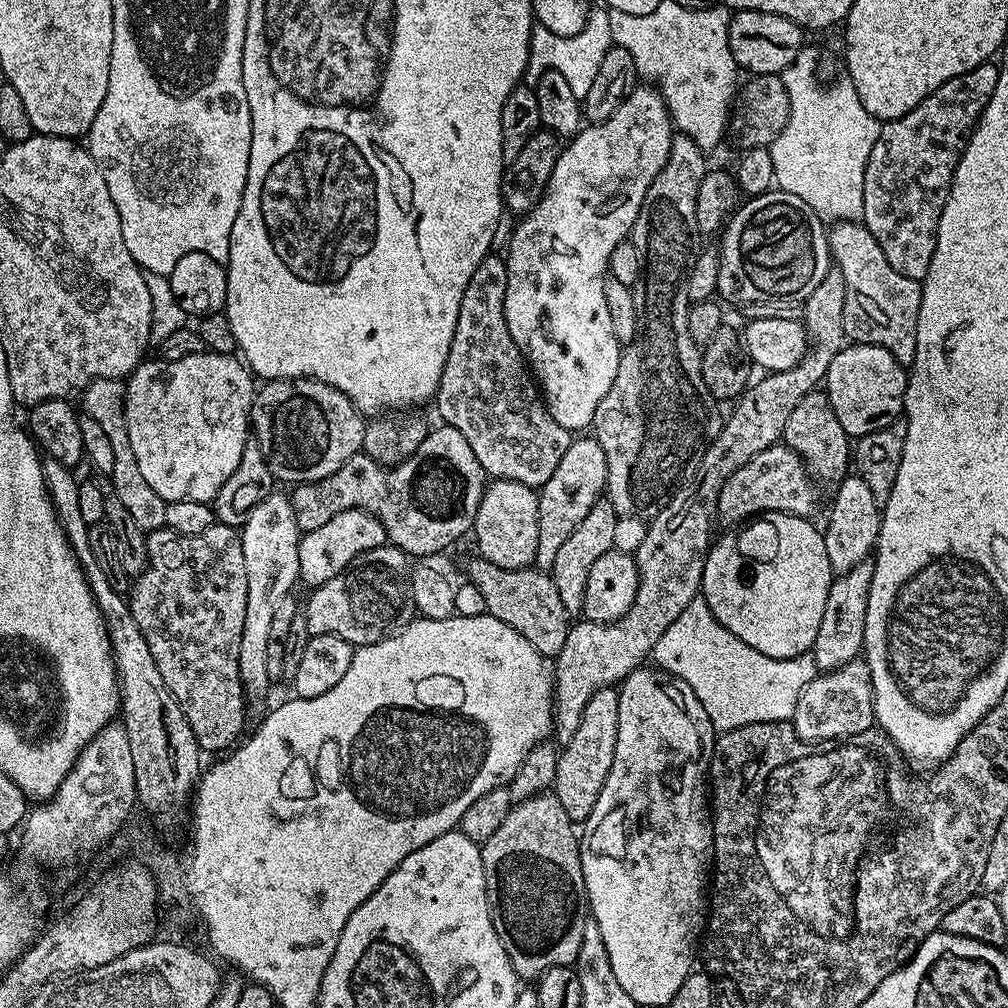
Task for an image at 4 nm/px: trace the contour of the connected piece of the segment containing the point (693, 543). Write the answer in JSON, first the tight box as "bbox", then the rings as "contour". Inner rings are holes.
{"bbox":[554,266,846,745],"contour":[[[832,266],[826,278],[822,278],[818,287],[802,301],[802,323],[810,341],[802,362],[785,372],[761,375],[757,384],[755,381],[744,389],[735,401],[736,409],[729,416],[727,413],[719,434],[696,463],[696,469],[672,493],[664,509],[651,517],[646,538],[642,538],[642,546],[638,546],[634,554],[638,566],[638,594],[634,594],[630,610],[609,624],[580,618],[577,624],[575,621],[569,627],[565,644],[554,657],[554,740],[557,745],[568,744],[570,738],[574,738],[586,702],[590,702],[598,690],[619,685],[634,669],[641,667],[651,657],[658,638],[666,634],[666,626],[690,606],[695,596],[701,595],[704,563],[714,540],[712,520],[717,519],[718,494],[722,494],[722,486],[726,486],[726,478],[730,478],[734,470],[746,466],[754,454],[762,454],[770,445],[781,443],[794,406],[798,406],[806,394],[821,387],[830,362],[834,362],[834,354],[846,346],[842,306],[846,306],[846,282],[840,269]]]}

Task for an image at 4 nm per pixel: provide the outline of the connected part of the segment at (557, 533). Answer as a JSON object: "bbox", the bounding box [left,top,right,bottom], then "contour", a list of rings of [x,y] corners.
{"bbox":[535,438,608,570],"contour":[[[595,438],[588,440],[573,439],[572,445],[562,454],[562,462],[558,462],[554,474],[539,489],[538,495],[538,550],[535,567],[551,570],[554,558],[562,547],[562,542],[574,534],[574,530],[590,514],[597,500],[605,495],[608,487],[608,471],[606,470],[606,454],[602,454],[602,446]]]}

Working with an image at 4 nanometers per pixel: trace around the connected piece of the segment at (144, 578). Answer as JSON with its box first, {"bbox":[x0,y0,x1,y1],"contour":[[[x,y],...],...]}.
{"bbox":[130,522,248,753],"contour":[[[219,522],[212,524],[210,530],[193,536],[183,536],[177,532],[171,532],[169,528],[162,527],[147,533],[147,545],[148,564],[144,571],[135,577],[130,588],[130,593],[132,592],[130,607],[134,614],[134,622],[138,622],[138,630],[142,630],[142,638],[146,638],[146,646],[150,646],[150,654],[154,654],[154,662],[158,662],[158,674],[162,674],[162,682],[166,682],[166,686],[182,706],[182,714],[186,714],[186,722],[190,722],[190,730],[194,730],[194,738],[200,749],[205,753],[220,751],[223,753],[241,739],[240,731],[244,728],[244,704],[246,705],[242,678],[238,674],[238,642],[242,638],[242,622],[246,622],[246,590],[248,589],[246,558],[242,554],[240,533],[233,525]]]}

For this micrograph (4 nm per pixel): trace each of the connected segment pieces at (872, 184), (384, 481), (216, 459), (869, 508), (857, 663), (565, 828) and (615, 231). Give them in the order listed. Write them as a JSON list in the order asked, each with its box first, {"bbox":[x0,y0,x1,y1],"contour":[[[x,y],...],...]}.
[{"bbox":[862,62,999,282],"contour":[[[992,62],[974,66],[974,70],[966,70],[966,74],[950,78],[950,82],[942,82],[942,86],[934,90],[934,94],[922,98],[922,102],[918,102],[918,106],[914,106],[914,110],[910,110],[902,118],[885,120],[880,125],[878,142],[874,142],[874,150],[870,150],[870,162],[866,162],[862,186],[862,223],[870,230],[870,234],[874,234],[874,242],[882,246],[886,262],[890,262],[890,266],[894,266],[894,270],[898,270],[898,274],[906,278],[922,282],[926,278],[926,270],[930,270],[930,258],[934,258],[936,249],[938,222],[946,206],[954,170],[976,129],[976,123],[986,110],[986,102],[990,102],[998,86],[999,73],[999,67]]]},{"bbox":[290,423,486,558],"contour":[[[441,423],[440,428],[433,427],[428,436],[406,458],[406,462],[385,466],[374,462],[364,451],[351,456],[334,474],[326,474],[326,478],[318,478],[314,482],[295,485],[291,489],[290,499],[294,506],[294,522],[299,526],[301,533],[318,530],[318,526],[330,522],[330,518],[342,514],[342,510],[362,510],[368,512],[382,526],[388,535],[388,543],[393,548],[401,548],[409,558],[432,558],[435,552],[451,546],[455,540],[472,532],[472,523],[478,514],[478,506],[482,502],[482,494],[486,487],[486,474],[482,470],[482,462],[474,455],[470,442],[454,426]]]},{"bbox":[124,352,254,501],"contour":[[[224,352],[192,353],[180,361],[161,358],[145,359],[127,377],[124,390],[126,430],[130,434],[130,450],[138,461],[138,470],[154,494],[169,500],[215,501],[218,490],[234,474],[242,458],[242,450],[250,442],[250,417],[254,395],[254,376],[243,359]]]},{"bbox":[823,474,882,574],"contour":[[[849,474],[841,484],[835,485],[832,496],[832,509],[828,512],[828,525],[823,525],[826,542],[826,558],[830,558],[833,573],[839,574],[854,570],[858,562],[869,559],[876,547],[880,533],[880,513],[882,505],[870,494],[870,486],[862,482],[859,474]]]},{"bbox":[792,658,875,744],"contour":[[[862,658],[851,660],[833,671],[819,673],[799,696],[792,725],[800,740],[826,744],[864,733],[875,725],[873,684],[868,664]]]},{"bbox":[479,792,590,982],"contour":[[[541,792],[539,796],[531,796],[525,800],[513,803],[510,814],[506,814],[506,822],[498,826],[495,834],[490,834],[490,838],[482,845],[479,856],[482,858],[482,870],[486,874],[486,894],[488,895],[488,905],[490,914],[494,922],[494,930],[498,930],[498,938],[502,938],[502,946],[514,966],[517,977],[524,982],[532,982],[539,978],[543,972],[550,970],[554,966],[575,965],[578,958],[578,949],[582,946],[582,930],[586,928],[586,922],[590,918],[588,907],[588,895],[586,886],[582,878],[582,866],[580,865],[580,842],[574,821],[562,810],[562,802],[551,792]]]},{"bbox":[504,86,673,429],"contour":[[[637,86],[622,102],[622,106],[614,114],[610,114],[610,118],[593,123],[591,126],[581,127],[580,131],[561,147],[561,160],[554,166],[554,174],[550,174],[550,182],[544,191],[544,199],[539,200],[530,211],[523,213],[522,219],[515,225],[509,240],[506,249],[506,302],[504,303],[506,326],[510,334],[516,337],[518,350],[524,355],[537,385],[542,389],[542,399],[548,405],[548,412],[554,418],[554,422],[558,422],[558,426],[563,428],[587,429],[598,410],[598,402],[606,398],[606,390],[610,390],[614,382],[614,374],[618,374],[622,345],[614,334],[614,326],[610,326],[610,310],[606,306],[606,294],[604,293],[604,282],[608,276],[608,259],[614,252],[614,246],[618,246],[618,242],[625,240],[631,233],[634,222],[638,218],[638,210],[646,198],[646,190],[650,190],[650,182],[654,182],[662,166],[666,166],[673,135],[672,116],[668,113],[668,107],[664,104],[659,91],[652,86]]]}]

